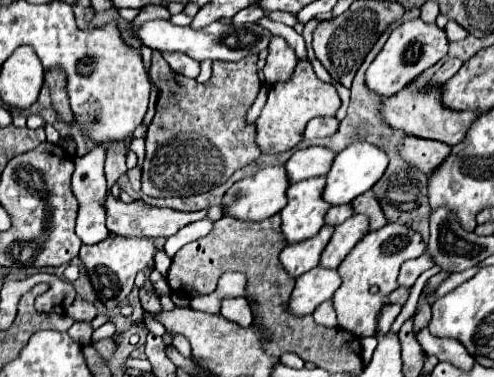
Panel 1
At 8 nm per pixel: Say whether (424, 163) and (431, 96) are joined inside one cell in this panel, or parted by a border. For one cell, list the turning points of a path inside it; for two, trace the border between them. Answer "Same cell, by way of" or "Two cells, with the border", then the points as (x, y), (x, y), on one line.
Two cells, with the border (407, 136), (419, 137), (420, 139), (441, 141), (442, 143), (451, 146)

